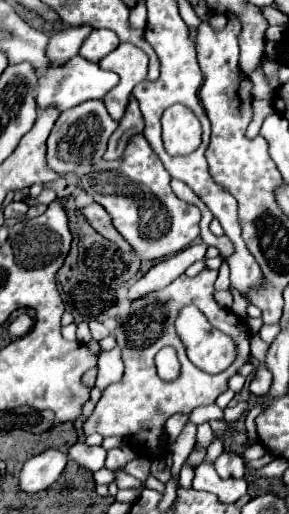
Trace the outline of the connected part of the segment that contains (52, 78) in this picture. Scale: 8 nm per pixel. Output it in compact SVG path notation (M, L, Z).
M80 55L70 59L66 65L62 67L54 67L52 71L46 71L40 77L38 83L38 107L48 107L52 103L56 103L60 107L60 111L76 107L78 103L84 103L88 99L104 99L108 91L112 91L112 87L118 85L118 75L110 73L110 71L102 71L98 67L98 63L88 63L86 59L82 59Z

